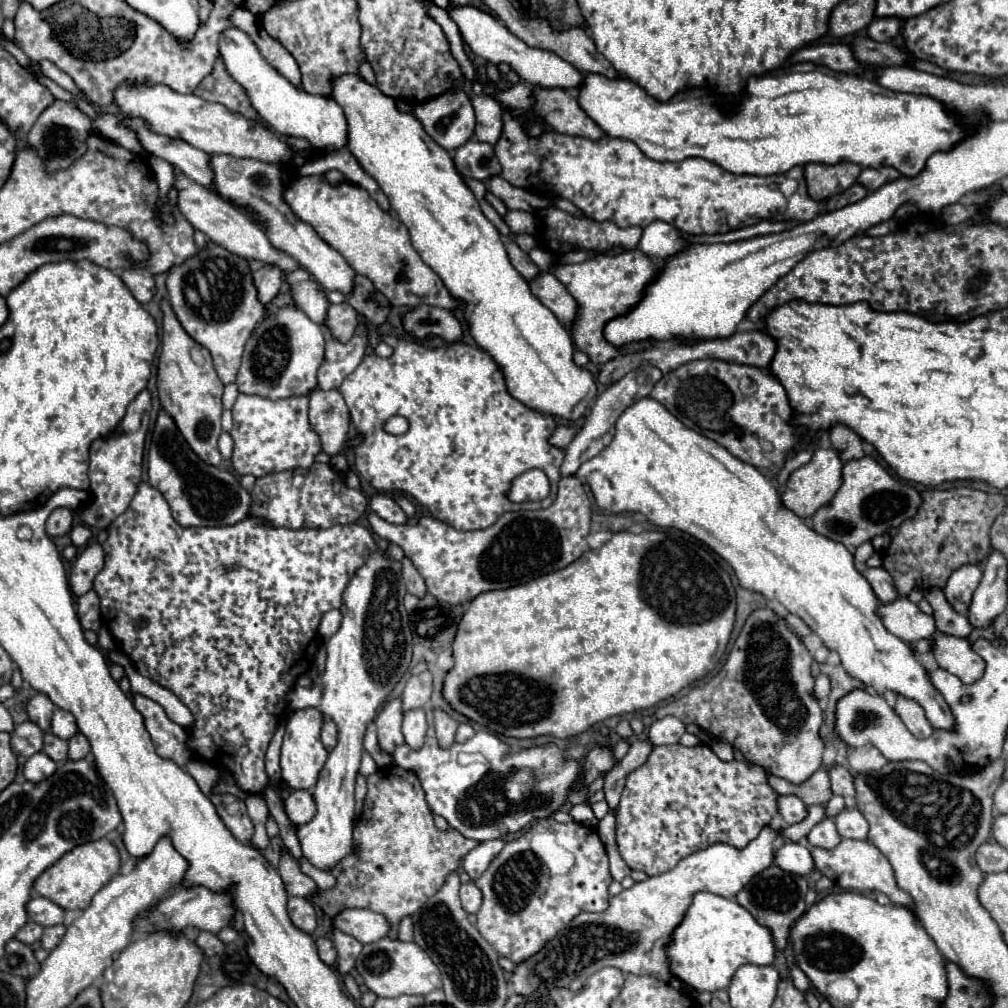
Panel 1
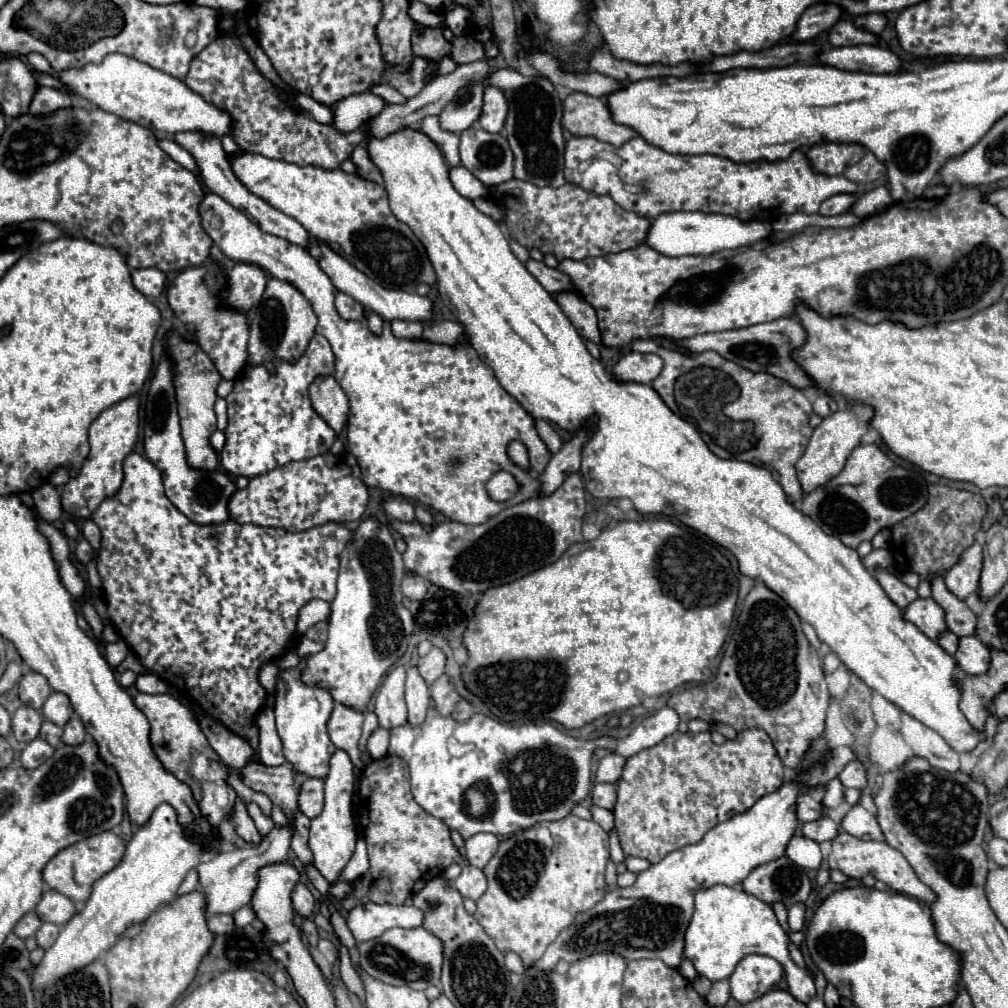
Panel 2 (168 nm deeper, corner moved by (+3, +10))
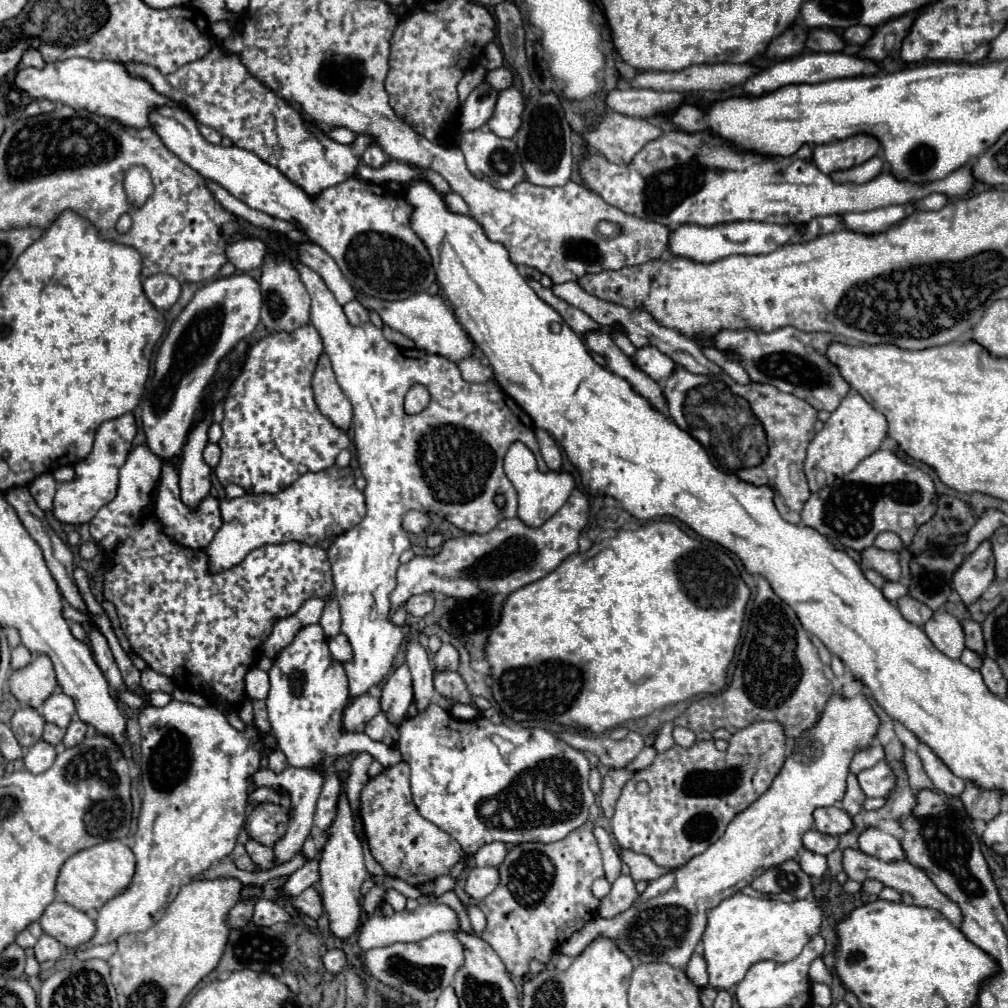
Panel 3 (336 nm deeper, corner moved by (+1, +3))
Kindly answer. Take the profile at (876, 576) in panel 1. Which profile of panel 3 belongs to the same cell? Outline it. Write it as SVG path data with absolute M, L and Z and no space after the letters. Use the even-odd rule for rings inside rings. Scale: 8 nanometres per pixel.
M908 594L898 600L898 610L902 612L902 616L904 616L908 622L912 622L912 624L916 624L916 626L924 626L924 622L932 616L932 610L930 610L926 604L918 602L916 598L912 598L912 596L908 596Z

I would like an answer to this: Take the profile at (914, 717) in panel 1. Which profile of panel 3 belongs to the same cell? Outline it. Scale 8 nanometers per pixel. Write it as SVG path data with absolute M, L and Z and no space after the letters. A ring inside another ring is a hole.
M920 742L916 752L918 752L920 760L922 760L922 766L924 766L928 778L932 780L932 784L934 784L938 790L942 790L942 792L948 794L948 796L960 796L960 794L962 794L966 782L964 782L962 778L954 776L954 774L950 772L950 768L932 752L932 748L928 748L924 742Z

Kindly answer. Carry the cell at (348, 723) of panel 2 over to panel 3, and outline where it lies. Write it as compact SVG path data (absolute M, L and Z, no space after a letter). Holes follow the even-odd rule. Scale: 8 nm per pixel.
M364 694L356 700L352 700L342 714L342 728L346 732L364 732L364 726L368 720L372 720L380 712L380 700Z

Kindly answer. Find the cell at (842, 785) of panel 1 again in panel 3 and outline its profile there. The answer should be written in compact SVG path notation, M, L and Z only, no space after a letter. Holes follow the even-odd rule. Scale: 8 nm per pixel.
M880 760L876 766L868 770L858 772L856 778L858 778L862 792L868 798L884 798L896 786L896 778L884 760Z

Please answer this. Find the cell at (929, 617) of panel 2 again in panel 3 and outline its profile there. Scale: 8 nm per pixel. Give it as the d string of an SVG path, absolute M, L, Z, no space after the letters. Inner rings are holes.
M938 610L924 624L924 632L932 640L932 644L948 658L954 658L954 660L960 658L964 650L964 632L958 618L954 618L944 610Z

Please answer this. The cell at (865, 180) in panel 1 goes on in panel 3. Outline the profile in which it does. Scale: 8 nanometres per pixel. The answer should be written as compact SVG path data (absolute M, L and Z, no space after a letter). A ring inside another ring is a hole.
M874 156L872 160L868 160L860 166L854 166L854 168L848 168L848 170L838 170L838 172L830 174L830 178L836 184L846 184L846 182L864 184L868 180L874 180L880 172L884 172L884 162L878 156Z

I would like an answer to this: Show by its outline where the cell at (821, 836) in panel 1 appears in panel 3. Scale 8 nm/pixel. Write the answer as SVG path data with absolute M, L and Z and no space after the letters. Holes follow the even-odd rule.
M810 828L804 834L804 848L810 850L810 852L816 852L816 854L824 854L826 856L832 850L836 850L836 846L838 846L838 838L836 836L822 834L816 828Z

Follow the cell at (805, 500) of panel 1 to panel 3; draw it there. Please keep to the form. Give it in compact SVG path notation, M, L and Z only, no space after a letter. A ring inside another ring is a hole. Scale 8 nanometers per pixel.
M860 394L846 396L832 416L824 422L824 428L814 436L808 446L808 456L804 462L804 474L808 478L810 492L818 492L824 486L830 486L836 478L848 474L856 464L876 452L880 442L886 436L886 416L874 410Z

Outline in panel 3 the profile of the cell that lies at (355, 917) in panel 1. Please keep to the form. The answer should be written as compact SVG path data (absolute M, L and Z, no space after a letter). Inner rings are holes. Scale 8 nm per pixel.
M432 902L432 904L420 904L416 910L402 910L402 912L394 912L392 916L370 916L366 922L362 922L360 930L358 930L358 946L366 952L370 948L378 948L378 946L390 946L394 942L420 942L436 932L442 930L456 930L458 918L456 912L450 910L444 904Z

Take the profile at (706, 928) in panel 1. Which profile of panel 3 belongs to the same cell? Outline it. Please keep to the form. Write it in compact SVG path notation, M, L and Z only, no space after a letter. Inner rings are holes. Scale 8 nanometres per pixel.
M742 892L724 898L706 914L708 922L702 934L702 956L710 976L708 984L718 990L730 990L736 986L744 978L746 970L760 960L794 960L802 952L804 944L818 934L822 922L822 910L816 900L794 900L792 904L784 904L780 900L752 898Z

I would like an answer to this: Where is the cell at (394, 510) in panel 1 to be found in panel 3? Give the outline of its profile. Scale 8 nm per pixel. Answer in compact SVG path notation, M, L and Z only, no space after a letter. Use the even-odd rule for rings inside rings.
M410 510L410 512L406 512L404 518L402 518L402 528L404 528L406 532L412 532L412 534L420 534L420 532L428 530L428 526L430 526L428 514L418 512L418 510Z

